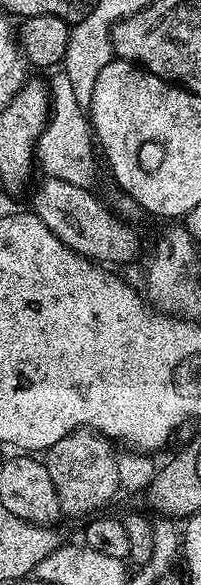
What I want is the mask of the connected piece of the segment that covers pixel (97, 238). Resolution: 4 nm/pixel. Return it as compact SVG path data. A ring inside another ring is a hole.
M48 176L43 180L31 198L32 213L35 213L41 222L67 247L77 251L83 258L90 258L92 261L111 266L127 264L138 256L141 242L136 232L125 226L127 224L120 217L115 218L114 214L109 212L108 208L95 195L91 194L93 192L88 187L79 187L79 185L69 184L65 180Z

